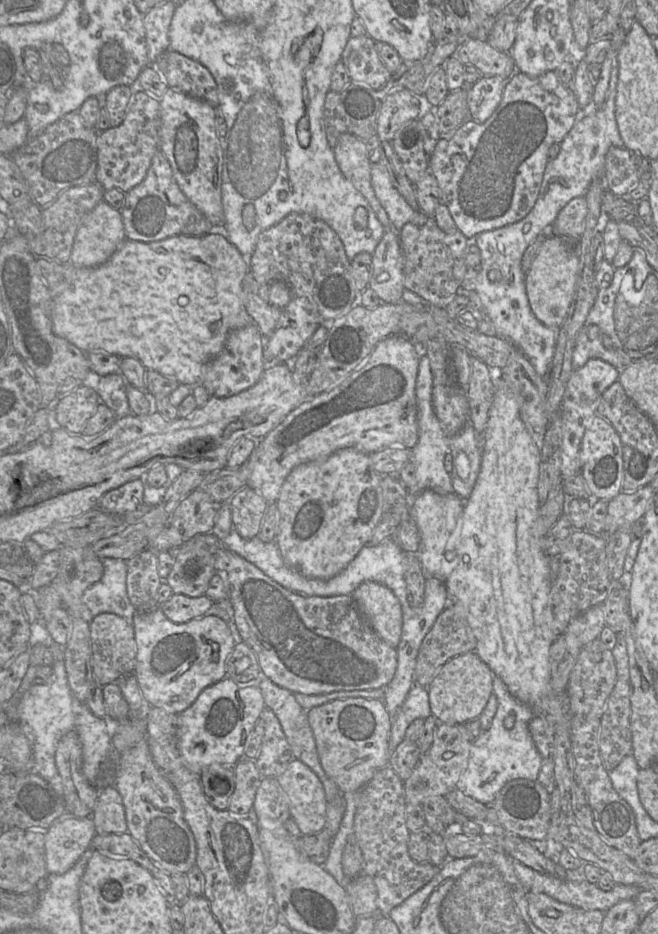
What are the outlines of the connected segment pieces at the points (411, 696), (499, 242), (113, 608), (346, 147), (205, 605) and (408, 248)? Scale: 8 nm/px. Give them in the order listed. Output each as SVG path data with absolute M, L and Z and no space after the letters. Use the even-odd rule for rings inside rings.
M414 684L403 704L392 716L389 735L391 752L405 739L407 727L417 718L425 719L431 715L429 695L426 687Z
M615 61L603 104L594 114L576 121L560 142L559 154L546 165L539 195L531 211L515 223L482 232L472 239L481 252L480 266L475 268L479 273L475 292L493 325L495 336L510 340L543 378L547 375L553 361L559 328L544 325L532 312L526 293L526 273L522 271L521 260L527 247L551 227L561 209L570 200L575 197L585 197L593 178L604 173L606 154L609 149L625 148L615 118L618 75L618 63ZM492 269L501 271L503 276L501 281L489 280L488 273Z
M104 558L102 578L83 594L81 616L91 622L102 613L114 613L133 622L136 609L132 605L126 586L127 563L120 558Z
M342 133L333 149L335 161L353 186L367 199L386 230L395 230L386 211L378 201L371 185L371 162L365 143L350 133Z
M183 594L172 596L158 608L174 623L186 623L205 615L214 604L205 594L200 597L189 597Z
M433 217L422 226L406 223L399 232L404 257L404 287L433 306L444 308L459 292L467 266L465 250L468 239L460 230L453 233L442 231Z

